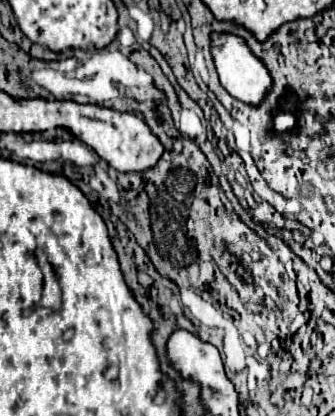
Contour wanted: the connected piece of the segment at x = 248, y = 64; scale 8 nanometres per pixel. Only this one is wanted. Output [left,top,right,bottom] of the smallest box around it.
[213,34,271,104]

